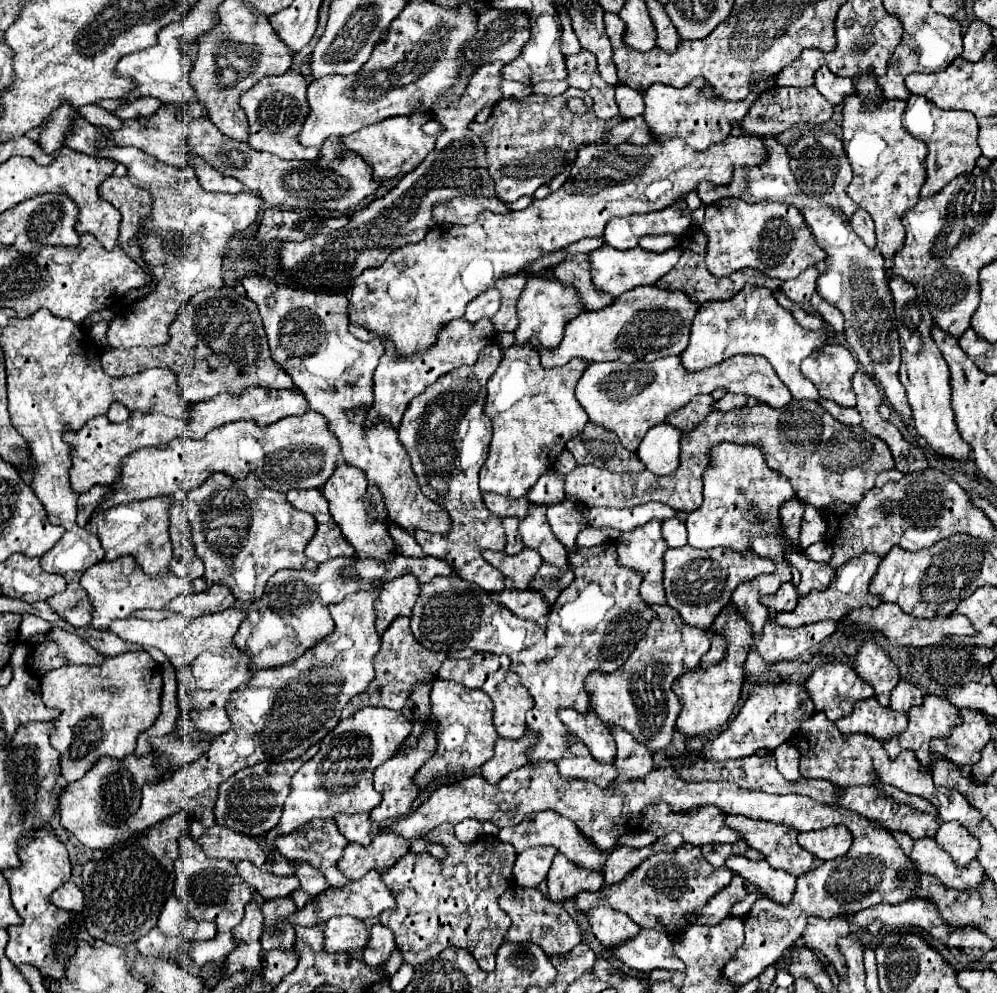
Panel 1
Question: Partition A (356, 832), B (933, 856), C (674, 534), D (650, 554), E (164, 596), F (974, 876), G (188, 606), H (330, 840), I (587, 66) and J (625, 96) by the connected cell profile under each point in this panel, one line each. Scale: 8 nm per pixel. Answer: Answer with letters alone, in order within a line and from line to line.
A
B F
C
D
E
G
H
I
J

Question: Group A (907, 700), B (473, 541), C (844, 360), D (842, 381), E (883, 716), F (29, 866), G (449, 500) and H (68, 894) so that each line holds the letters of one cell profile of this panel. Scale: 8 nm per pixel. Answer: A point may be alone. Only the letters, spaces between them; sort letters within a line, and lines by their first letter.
A
B G
C D
E
F
H

